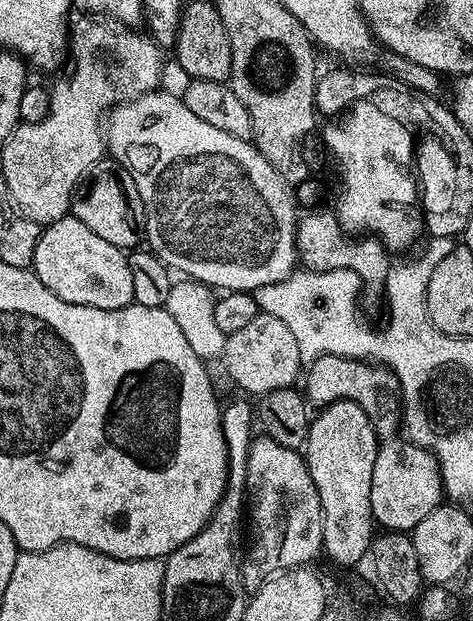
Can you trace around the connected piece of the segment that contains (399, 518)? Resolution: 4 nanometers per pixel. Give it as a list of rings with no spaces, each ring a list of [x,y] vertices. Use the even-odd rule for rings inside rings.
[[[319,357],[314,362],[311,362],[309,371],[306,373],[306,381],[308,377],[308,389],[306,388],[306,396],[311,402],[313,406],[323,407],[329,405],[330,403],[334,403],[335,401],[353,401],[354,403],[358,403],[359,405],[364,406],[364,410],[366,411],[366,415],[369,419],[374,423],[374,431],[376,432],[377,437],[380,439],[380,460],[378,462],[378,485],[380,485],[384,489],[392,489],[392,525],[391,528],[396,531],[411,531],[412,528],[415,527],[418,523],[422,523],[422,519],[426,519],[426,515],[430,515],[430,511],[432,509],[437,509],[439,505],[445,500],[444,495],[444,484],[442,483],[442,475],[440,474],[440,464],[437,463],[435,455],[428,449],[423,449],[422,447],[418,447],[414,442],[405,439],[403,436],[398,435],[402,429],[402,402],[400,400],[400,394],[398,392],[400,388],[400,384],[398,383],[398,379],[394,376],[393,373],[389,369],[385,369],[384,366],[378,365],[375,363],[369,363],[366,361],[352,361],[348,357]]]

